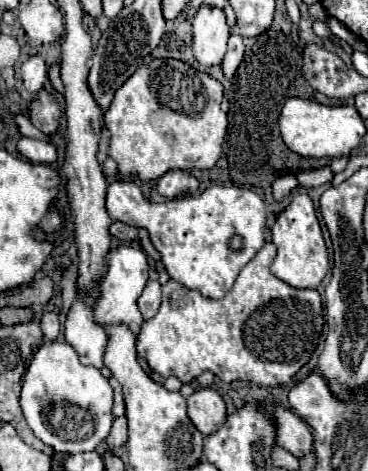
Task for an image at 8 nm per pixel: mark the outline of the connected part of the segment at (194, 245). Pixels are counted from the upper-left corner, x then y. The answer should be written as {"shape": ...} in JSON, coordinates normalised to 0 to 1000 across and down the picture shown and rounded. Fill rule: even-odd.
{"shape":[[[313,384],[291,401],[291,452],[307,469],[394,486],[416,524],[438,537],[438,554],[459,588],[508,614],[541,618],[552,631],[601,635],[633,609],[649,575],[693,546],[720,516],[720,431],[682,401],[639,391],[573,393],[552,410],[524,418],[486,418],[443,431],[410,431],[389,418],[383,401],[361,384]],[[633,503],[655,507],[655,520],[633,520]]]}

